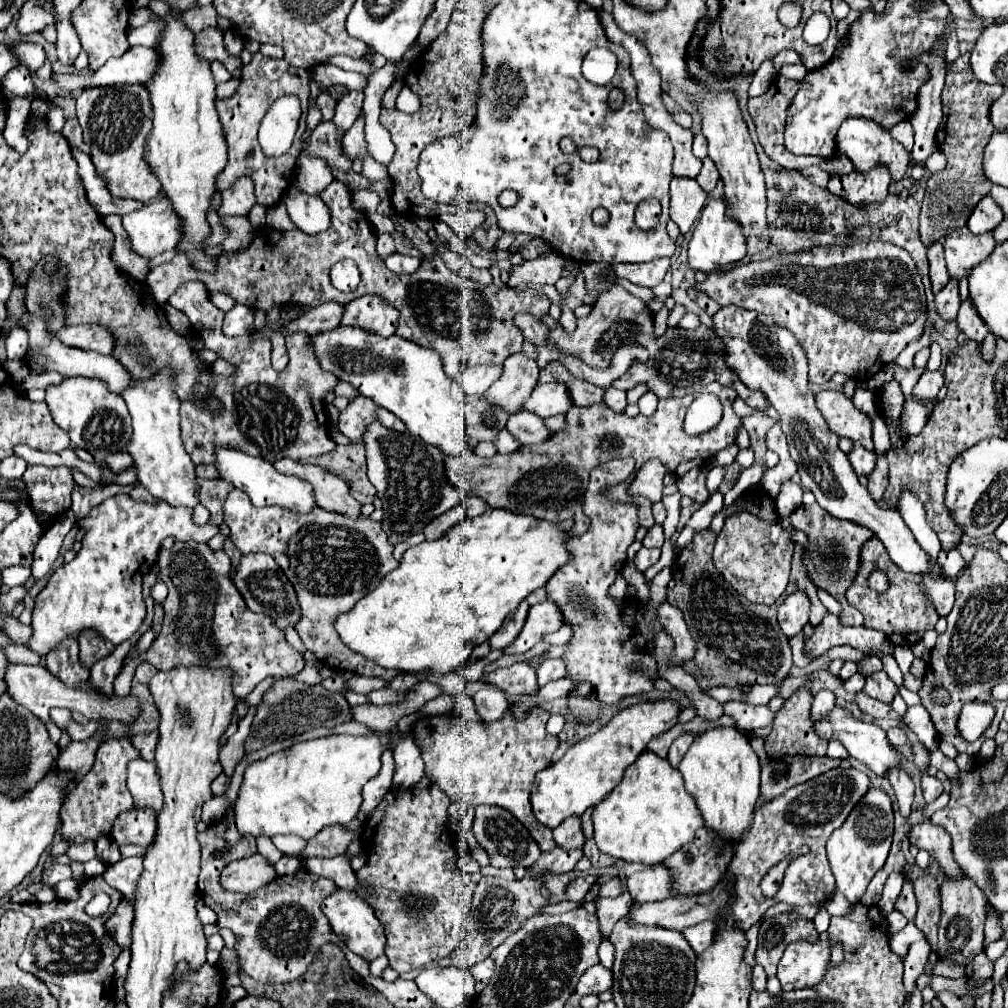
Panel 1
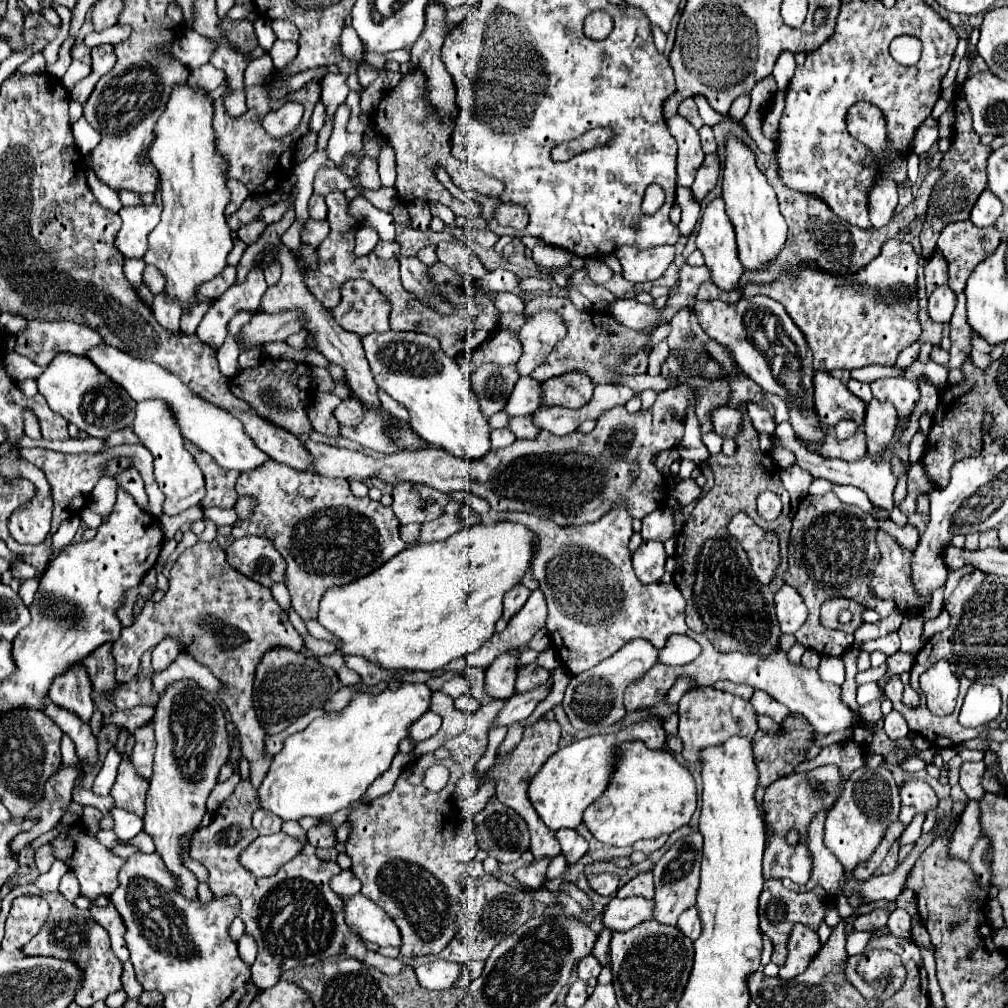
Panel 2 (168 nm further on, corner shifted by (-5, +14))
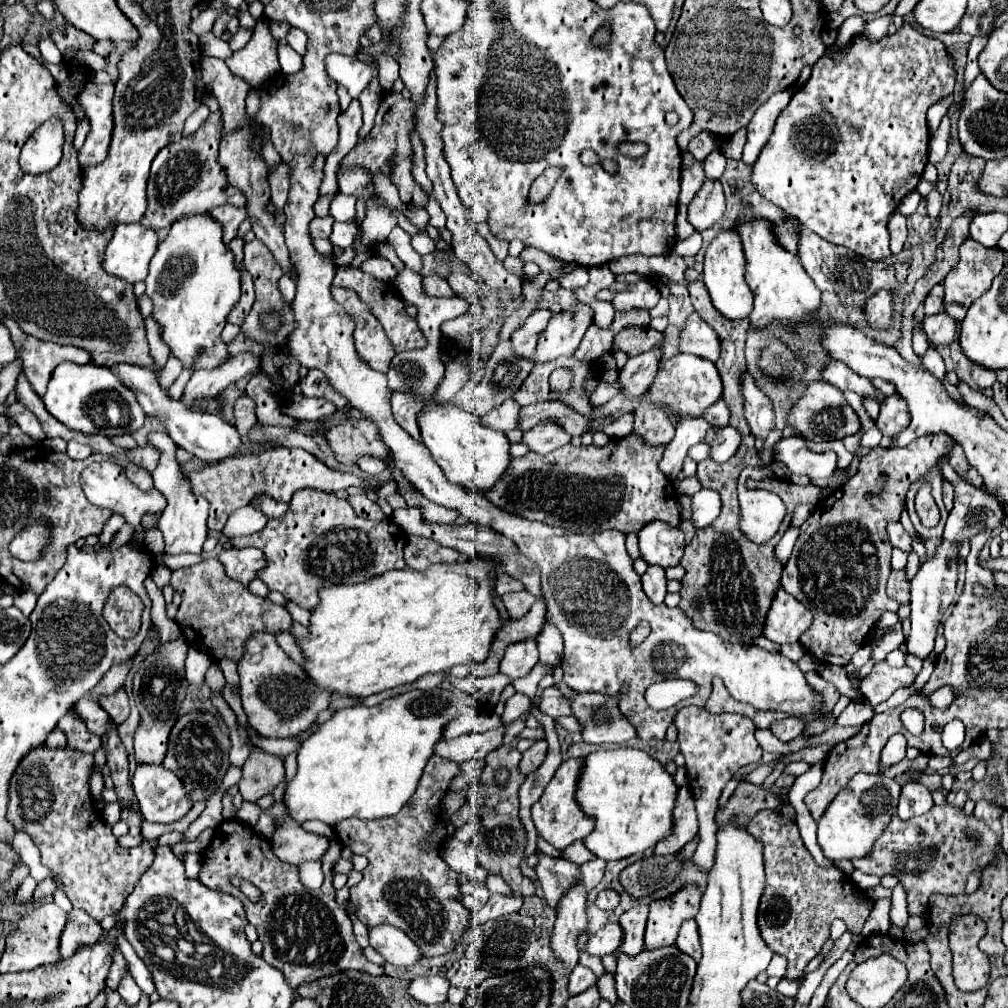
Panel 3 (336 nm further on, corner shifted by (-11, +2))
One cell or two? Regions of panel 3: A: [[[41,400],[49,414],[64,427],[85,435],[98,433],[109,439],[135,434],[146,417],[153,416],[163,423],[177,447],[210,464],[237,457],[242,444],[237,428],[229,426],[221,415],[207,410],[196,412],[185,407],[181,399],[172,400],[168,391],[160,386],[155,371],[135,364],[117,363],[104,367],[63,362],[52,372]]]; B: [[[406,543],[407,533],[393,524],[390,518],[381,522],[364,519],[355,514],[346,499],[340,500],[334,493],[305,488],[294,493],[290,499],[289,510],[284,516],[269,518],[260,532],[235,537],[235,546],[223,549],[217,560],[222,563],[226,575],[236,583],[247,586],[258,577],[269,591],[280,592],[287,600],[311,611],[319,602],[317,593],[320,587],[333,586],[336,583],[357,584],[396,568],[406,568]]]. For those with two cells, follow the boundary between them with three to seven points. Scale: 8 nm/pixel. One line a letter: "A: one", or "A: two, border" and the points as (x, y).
A: two, border (111, 367), (111, 371), (133, 393), (147, 415)
B: two, border (234, 546), (239, 548), (253, 546), (263, 553), (265, 563), (256, 573), (257, 576)

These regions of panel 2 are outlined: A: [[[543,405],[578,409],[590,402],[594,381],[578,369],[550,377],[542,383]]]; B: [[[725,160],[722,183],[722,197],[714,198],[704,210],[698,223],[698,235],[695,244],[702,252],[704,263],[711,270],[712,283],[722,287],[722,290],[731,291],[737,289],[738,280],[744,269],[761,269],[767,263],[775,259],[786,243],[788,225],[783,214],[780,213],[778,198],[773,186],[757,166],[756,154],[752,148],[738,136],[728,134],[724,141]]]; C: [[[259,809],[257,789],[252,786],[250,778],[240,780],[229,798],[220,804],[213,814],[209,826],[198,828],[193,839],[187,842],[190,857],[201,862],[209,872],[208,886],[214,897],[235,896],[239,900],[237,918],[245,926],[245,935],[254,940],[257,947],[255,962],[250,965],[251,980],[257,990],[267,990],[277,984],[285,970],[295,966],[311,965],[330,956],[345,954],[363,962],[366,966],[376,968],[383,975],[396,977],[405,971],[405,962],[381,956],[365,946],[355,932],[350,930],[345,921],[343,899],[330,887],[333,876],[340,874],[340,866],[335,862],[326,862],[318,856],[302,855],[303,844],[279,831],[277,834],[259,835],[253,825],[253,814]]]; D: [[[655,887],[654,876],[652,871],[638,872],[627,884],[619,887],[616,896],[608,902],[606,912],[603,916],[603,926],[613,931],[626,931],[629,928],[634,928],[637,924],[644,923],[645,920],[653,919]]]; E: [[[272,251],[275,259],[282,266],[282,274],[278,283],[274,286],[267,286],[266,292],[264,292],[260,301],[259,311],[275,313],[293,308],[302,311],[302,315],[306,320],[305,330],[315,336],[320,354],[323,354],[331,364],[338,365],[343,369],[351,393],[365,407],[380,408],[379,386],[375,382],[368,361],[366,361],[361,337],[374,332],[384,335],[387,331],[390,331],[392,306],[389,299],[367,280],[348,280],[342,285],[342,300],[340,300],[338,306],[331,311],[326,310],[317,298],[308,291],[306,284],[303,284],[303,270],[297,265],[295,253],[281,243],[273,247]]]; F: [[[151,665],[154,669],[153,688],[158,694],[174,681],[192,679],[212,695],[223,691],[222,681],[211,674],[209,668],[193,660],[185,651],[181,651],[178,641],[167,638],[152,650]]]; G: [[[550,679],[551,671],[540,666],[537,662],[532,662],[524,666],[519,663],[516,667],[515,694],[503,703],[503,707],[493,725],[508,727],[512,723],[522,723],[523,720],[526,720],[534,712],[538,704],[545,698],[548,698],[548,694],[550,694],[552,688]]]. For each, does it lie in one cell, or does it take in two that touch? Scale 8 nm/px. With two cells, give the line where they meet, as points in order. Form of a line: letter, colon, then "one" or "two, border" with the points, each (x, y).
A: one
B: two, border (721, 197), (725, 213), (735, 231), (738, 259), (745, 268)
C: two, border (259, 835), (238, 856), (238, 862), (257, 877), (275, 873), (299, 853)
D: two, border (615, 896), (642, 895), (653, 899)
E: two, border (331, 311), (333, 319), (339, 325), (353, 331), (360, 337)
F: two, border (180, 650), (172, 663), (164, 670), (154, 673)
G: two, border (549, 680), (543, 681), (536, 687), (531, 687), (523, 692), (515, 691)

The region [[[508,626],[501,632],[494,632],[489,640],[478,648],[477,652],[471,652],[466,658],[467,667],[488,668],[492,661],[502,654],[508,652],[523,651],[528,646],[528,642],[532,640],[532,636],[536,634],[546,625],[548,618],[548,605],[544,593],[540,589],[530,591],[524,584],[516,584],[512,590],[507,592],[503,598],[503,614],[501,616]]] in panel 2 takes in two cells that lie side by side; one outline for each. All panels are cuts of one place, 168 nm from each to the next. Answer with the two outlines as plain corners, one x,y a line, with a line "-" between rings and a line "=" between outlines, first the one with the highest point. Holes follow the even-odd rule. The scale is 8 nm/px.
516,584
503,598
503,614
501,618
509,622
524,607
530,594
531,591
524,584
=
540,589
531,591
528,601
524,604
524,607
517,612
517,615
513,616
508,622
508,626
501,632
494,632
489,640
486,640
482,644
481,648
478,648
477,652
471,652
466,658
467,667
482,667
482,669
488,668
492,661
502,654
508,652
523,651
528,646
528,642
532,640
532,636
536,634
546,625
548,618
548,605
544,593

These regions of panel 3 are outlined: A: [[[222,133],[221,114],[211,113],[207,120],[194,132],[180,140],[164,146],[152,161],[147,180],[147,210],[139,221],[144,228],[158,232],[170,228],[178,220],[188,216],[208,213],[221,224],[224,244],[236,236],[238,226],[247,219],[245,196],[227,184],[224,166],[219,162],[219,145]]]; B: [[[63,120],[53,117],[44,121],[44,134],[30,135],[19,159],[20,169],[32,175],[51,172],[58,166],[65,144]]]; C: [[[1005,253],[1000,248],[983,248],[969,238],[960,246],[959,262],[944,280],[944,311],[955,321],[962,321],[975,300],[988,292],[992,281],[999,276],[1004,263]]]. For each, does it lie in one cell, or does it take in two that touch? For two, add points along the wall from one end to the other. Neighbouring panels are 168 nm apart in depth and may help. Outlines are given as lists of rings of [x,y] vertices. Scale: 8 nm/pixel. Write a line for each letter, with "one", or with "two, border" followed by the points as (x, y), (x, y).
A: two, border (244, 207), (224, 203), (211, 207), (206, 212)
B: one
C: one

